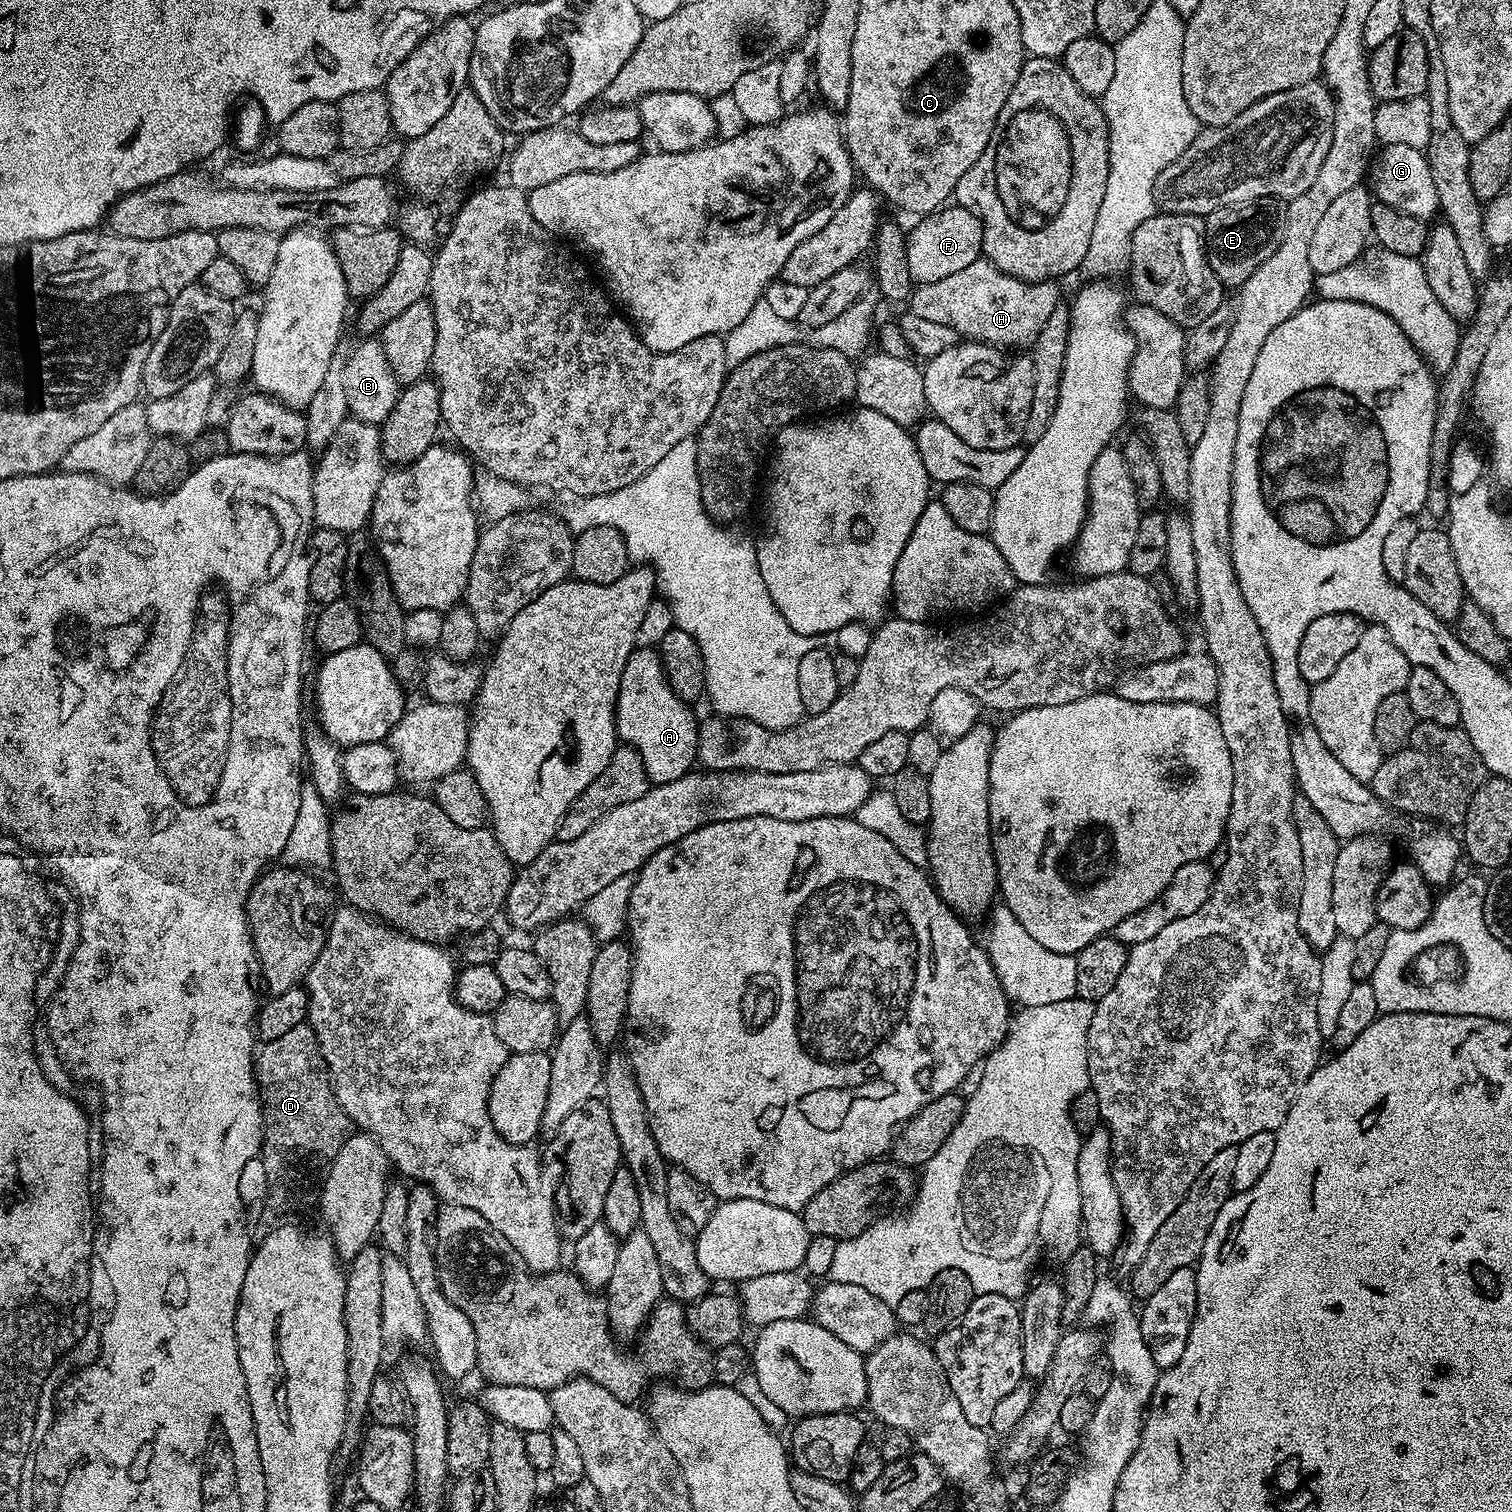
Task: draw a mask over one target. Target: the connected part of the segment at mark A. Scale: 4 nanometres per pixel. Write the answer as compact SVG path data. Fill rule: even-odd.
M638 648L630 654L626 670L622 670L622 682L618 686L616 699L616 734L627 747L634 748L646 768L646 774L653 785L674 782L687 776L697 763L696 743L698 742L698 720L692 717L693 709L685 700L678 698L670 686L656 648Z

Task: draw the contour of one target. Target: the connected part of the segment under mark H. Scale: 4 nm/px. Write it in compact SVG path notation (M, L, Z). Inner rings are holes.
M981 258L970 262L970 266L940 279L939 282L919 285L911 295L910 312L911 315L926 318L930 322L942 322L942 326L950 326L963 337L976 342L983 341L985 344L999 346L1005 350L1028 350L1041 333L1042 326L1049 321L1050 314L1062 304L1056 286L1050 280L1019 280Z

